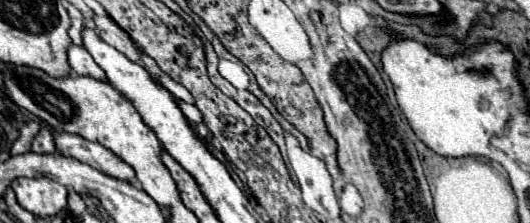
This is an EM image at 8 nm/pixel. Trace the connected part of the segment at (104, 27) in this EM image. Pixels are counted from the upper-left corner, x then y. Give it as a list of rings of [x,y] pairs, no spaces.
[[[95,16],[95,24],[101,30],[101,40],[103,42],[107,42],[109,46],[113,46],[121,54],[125,54],[131,62],[139,62],[141,56],[139,56],[139,50],[137,50],[135,42],[109,16]]]

